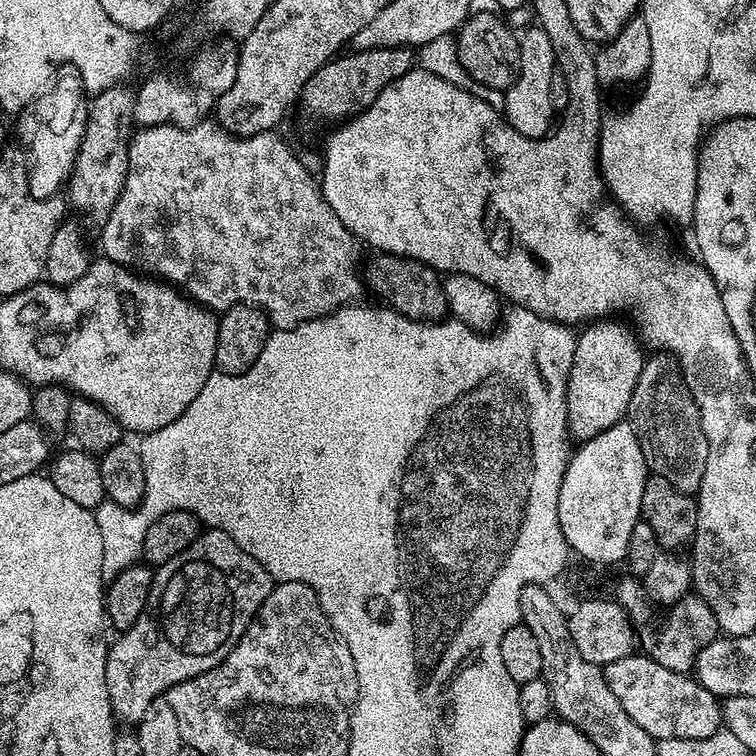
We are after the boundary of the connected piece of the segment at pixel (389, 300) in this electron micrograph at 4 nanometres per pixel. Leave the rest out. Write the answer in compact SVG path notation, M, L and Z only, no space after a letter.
M393 252L373 255L373 260L363 265L362 279L367 291L381 296L383 303L393 312L408 317L409 320L439 322L449 315L444 281L435 268L426 266L420 260L409 256L396 256Z

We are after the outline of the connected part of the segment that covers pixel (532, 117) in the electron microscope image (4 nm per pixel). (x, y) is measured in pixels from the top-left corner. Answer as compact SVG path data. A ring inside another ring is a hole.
M532 26L524 33L521 31L518 39L520 42L520 69L512 85L503 89L505 106L502 115L509 126L518 130L518 134L531 140L541 140L554 128L554 111L550 100L550 80L558 72L554 49L550 44L549 35L539 26Z

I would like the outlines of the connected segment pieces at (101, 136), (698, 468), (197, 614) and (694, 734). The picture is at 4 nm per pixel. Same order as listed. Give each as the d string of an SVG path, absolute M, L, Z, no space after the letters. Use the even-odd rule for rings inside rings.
M117 86L107 88L104 92L95 93L88 105L88 121L86 122L85 136L82 138L81 148L78 150L76 164L73 166L72 175L66 183L66 200L80 212L85 212L92 220L103 222L108 219L112 207L118 202L122 186L126 182L128 173L128 141L130 131L128 124L133 123L132 115L136 105L136 93L128 86Z
M652 354L645 359L642 374L638 374L638 382L630 398L626 420L638 438L649 473L666 478L678 490L699 493L702 474L706 474L708 443L696 399L686 386L675 356Z
M217 528L201 531L200 535L193 540L191 546L186 550L182 550L174 558L170 558L170 562L161 564L155 569L148 601L138 618L138 622L134 622L134 626L130 626L130 630L119 633L115 637L116 641L114 639L111 641L108 657L106 658L106 686L110 690L112 715L116 717L117 721L123 722L125 725L139 725L141 718L144 717L149 706L155 700L161 699L178 682L186 682L198 674L206 674L206 670L210 670L214 666L221 664L226 658L226 654L230 654L230 650L234 650L238 638L242 638L245 630L250 627L253 620L257 619L258 613L263 609L266 598L272 592L273 587L274 581L271 574L266 570L266 566L262 566L262 562L250 558L250 554L246 554L246 550L242 550L242 546L238 546L238 542L234 542L234 538L230 538L230 534L226 534Z
M633 654L603 665L604 677L622 702L622 710L646 730L655 741L670 738L708 738L722 728L722 704L704 689L696 678L683 672L666 670L651 655Z

